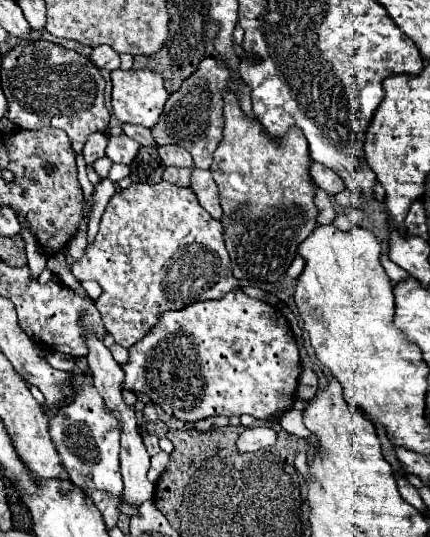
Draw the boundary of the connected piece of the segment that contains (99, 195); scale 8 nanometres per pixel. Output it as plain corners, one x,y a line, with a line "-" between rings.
102,180
94,186
94,208
92,208
92,214
90,214
90,224
88,224
88,242
92,244
94,242
94,236
98,234
98,224
100,224
100,218
104,214
104,208
108,204
108,200
112,198
112,194
116,194
116,182
112,180

